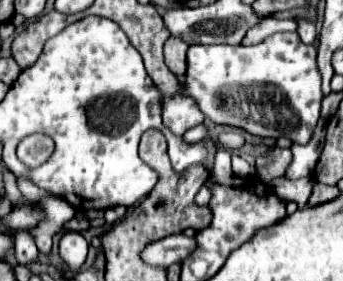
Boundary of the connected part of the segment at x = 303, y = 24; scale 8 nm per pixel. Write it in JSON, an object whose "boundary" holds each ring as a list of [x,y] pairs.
{"boundary":[[[296,19],[296,23],[298,23],[298,35],[300,35],[300,39],[306,43],[306,45],[312,45],[314,43],[314,39],[316,39],[316,25],[314,23],[310,23],[308,19]]]}

